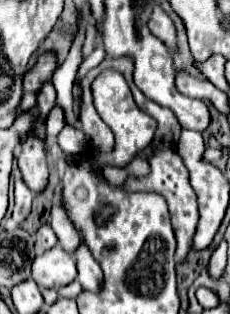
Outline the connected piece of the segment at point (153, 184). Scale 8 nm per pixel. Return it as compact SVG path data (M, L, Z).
M165 150L155 154L151 160L151 174L149 178L129 178L125 182L125 190L127 192L155 192L161 194L167 204L169 204L169 214L171 214L171 224L175 230L175 238L177 238L177 258L185 260L185 254L191 250L191 242L193 242L193 234L197 228L197 220L199 220L199 212L197 212L197 196L189 184L189 172L183 166L181 156L175 150Z

